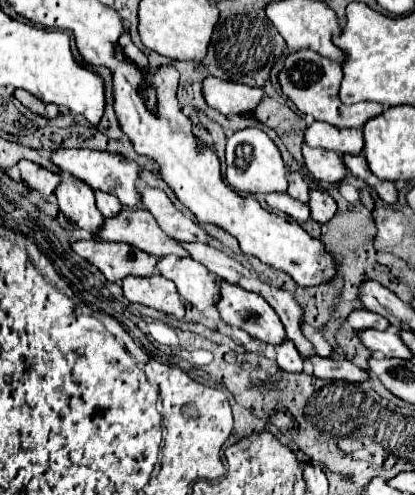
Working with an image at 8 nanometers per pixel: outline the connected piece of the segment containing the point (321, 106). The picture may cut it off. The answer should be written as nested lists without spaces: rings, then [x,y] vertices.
[[[302,49],[302,51],[296,51],[296,53],[288,55],[284,59],[284,69],[278,73],[284,95],[294,101],[294,105],[298,107],[300,113],[310,115],[316,121],[332,123],[338,129],[344,129],[344,127],[362,129],[364,123],[370,117],[380,115],[384,109],[382,109],[382,105],[378,105],[374,101],[356,103],[356,105],[344,105],[340,101],[340,97],[338,97],[340,77],[342,75],[344,75],[342,73],[342,65],[338,61],[330,61],[330,59],[318,55],[316,51],[310,51],[310,49]]]

